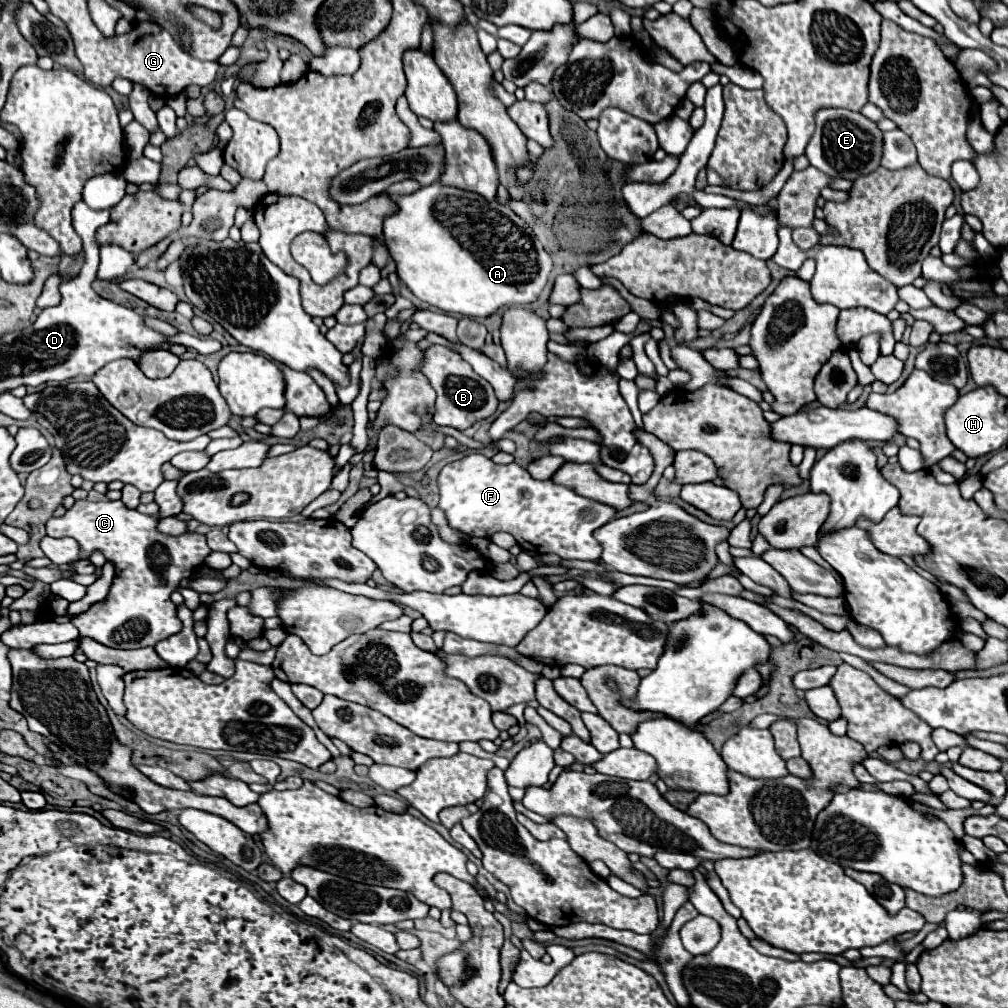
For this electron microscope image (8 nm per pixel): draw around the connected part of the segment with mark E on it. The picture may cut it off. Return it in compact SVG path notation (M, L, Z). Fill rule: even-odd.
M821 109L815 119L817 129L805 149L805 155L813 167L831 177L843 177L851 181L879 167L879 159L883 155L883 131L875 121L849 109Z

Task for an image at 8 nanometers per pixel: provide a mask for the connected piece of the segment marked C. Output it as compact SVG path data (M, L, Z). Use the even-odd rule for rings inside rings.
M163 481L155 489L155 502L159 506L156 516L141 515L135 509L125 507L123 501L93 503L89 499L79 499L73 503L71 509L65 511L65 515L47 519L45 529L49 537L73 537L83 551L101 549L109 561L119 561L117 575L113 579L111 591L107 593L109 599L103 599L91 605L85 613L71 617L71 623L79 629L81 637L93 637L109 647L137 649L147 645L153 647L163 637L175 635L182 628L177 617L177 607L169 599L169 595L179 587L179 581L183 577L191 577L195 571L201 569L203 559L205 555L209 555L211 549L205 543L205 535L187 533L171 537L161 535L155 529L159 519L175 516L183 510L183 501L177 497L175 487L177 481ZM117 555L125 555L125 559L119 559Z

